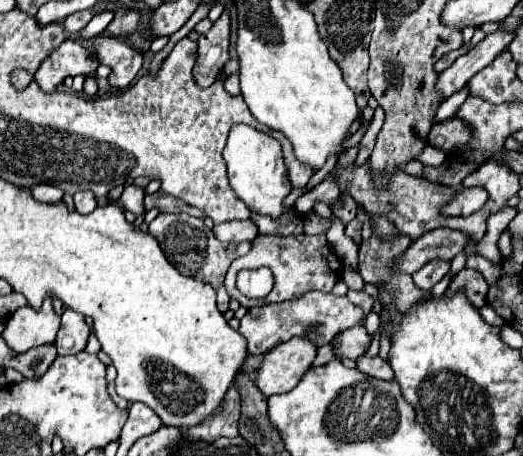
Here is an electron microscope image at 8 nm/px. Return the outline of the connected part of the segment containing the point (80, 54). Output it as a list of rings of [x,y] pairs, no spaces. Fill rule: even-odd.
[[[68,38],[42,62],[38,72],[34,74],[34,80],[46,94],[50,94],[64,82],[64,78],[92,74],[96,68],[98,60],[94,58],[94,54]]]

